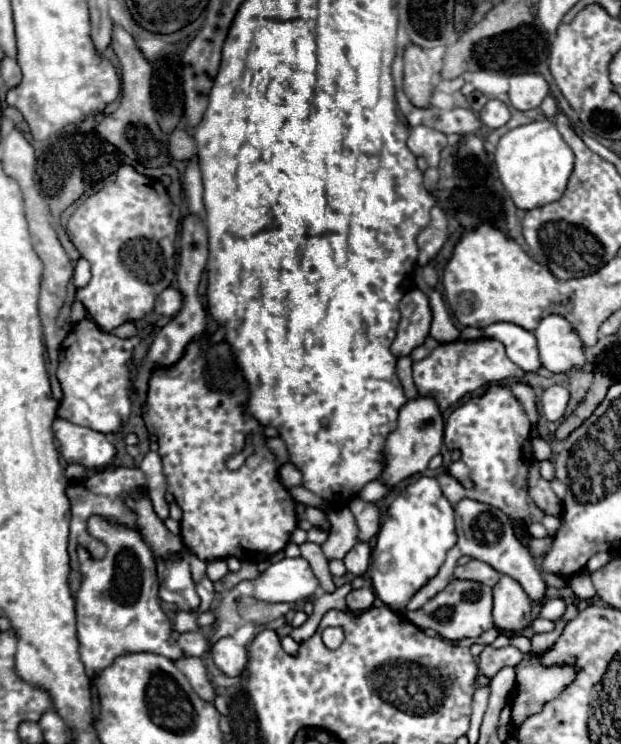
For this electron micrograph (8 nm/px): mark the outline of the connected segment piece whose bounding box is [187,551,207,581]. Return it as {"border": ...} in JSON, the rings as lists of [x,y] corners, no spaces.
{"border":[[[187,551],[187,553],[189,553],[189,561],[191,561],[191,573],[193,573],[193,581],[199,581],[199,579],[203,577],[203,573],[205,573],[207,563],[205,563],[203,559],[199,559],[197,555],[193,555],[191,551]]]}

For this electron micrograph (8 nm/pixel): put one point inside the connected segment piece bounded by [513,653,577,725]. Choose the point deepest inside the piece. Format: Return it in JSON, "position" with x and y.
{"position":[537,684]}

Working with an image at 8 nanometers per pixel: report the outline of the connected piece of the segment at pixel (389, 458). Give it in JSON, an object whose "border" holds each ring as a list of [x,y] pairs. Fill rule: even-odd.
{"border":[[[419,397],[407,401],[399,411],[397,429],[389,433],[383,449],[383,471],[379,481],[393,487],[397,481],[403,481],[415,473],[423,473],[429,461],[439,454],[443,445],[443,417],[431,397]]]}

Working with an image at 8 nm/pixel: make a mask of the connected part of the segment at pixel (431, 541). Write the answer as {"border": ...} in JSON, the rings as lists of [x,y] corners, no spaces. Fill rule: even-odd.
{"border":[[[419,477],[407,485],[387,509],[375,549],[371,553],[369,575],[375,595],[393,609],[403,609],[405,603],[437,575],[447,551],[457,543],[453,505],[441,493],[435,477]]]}

